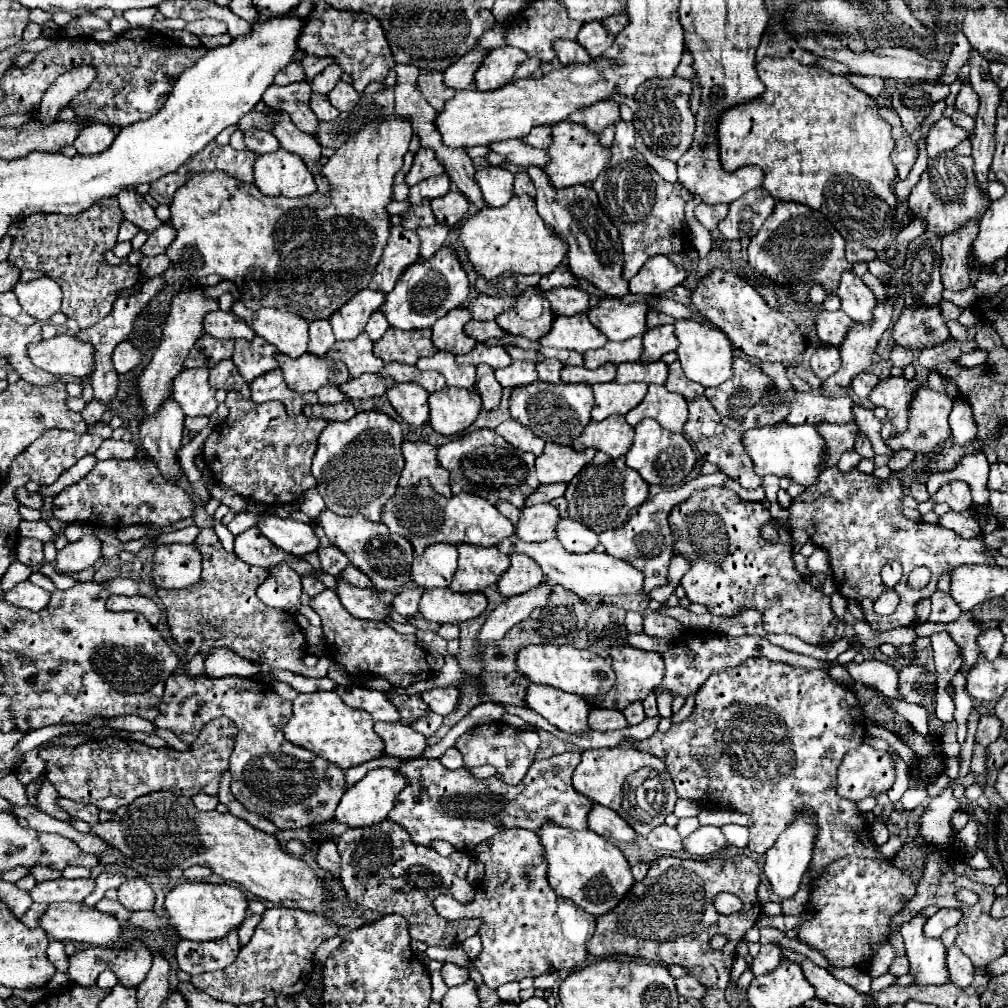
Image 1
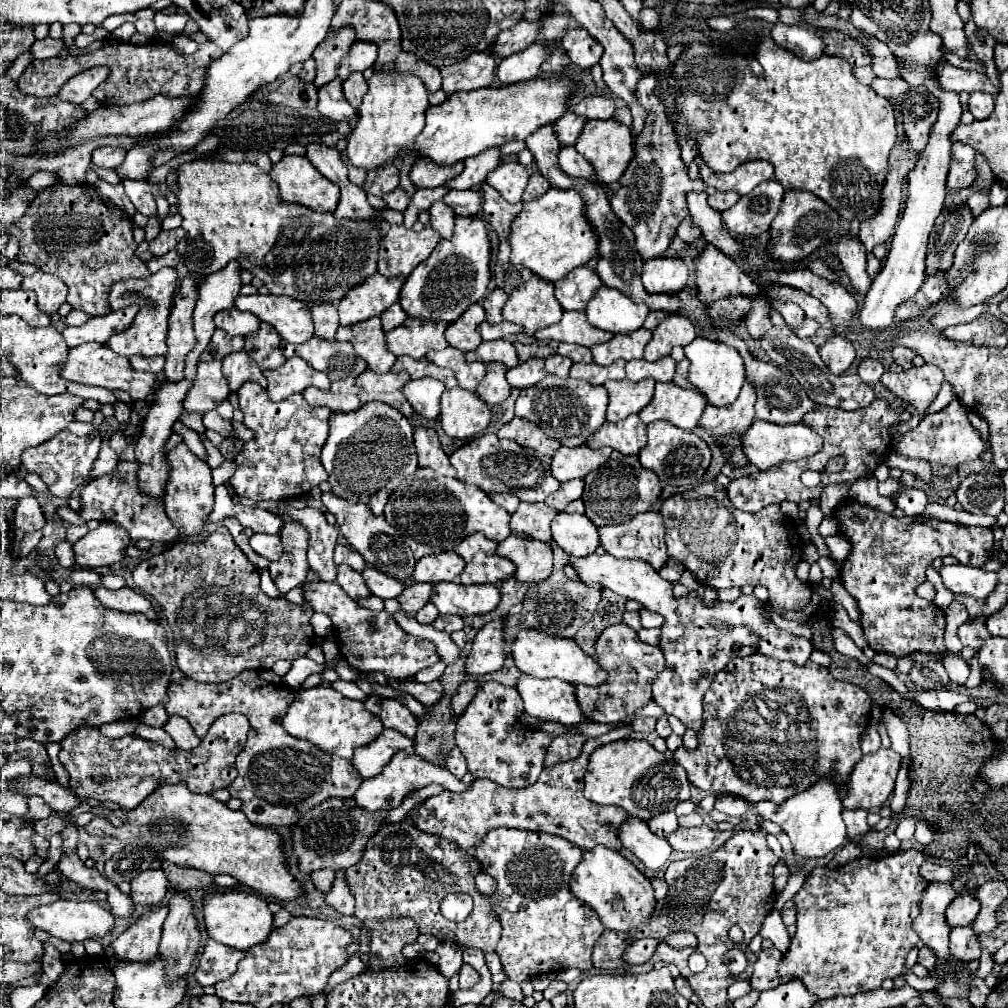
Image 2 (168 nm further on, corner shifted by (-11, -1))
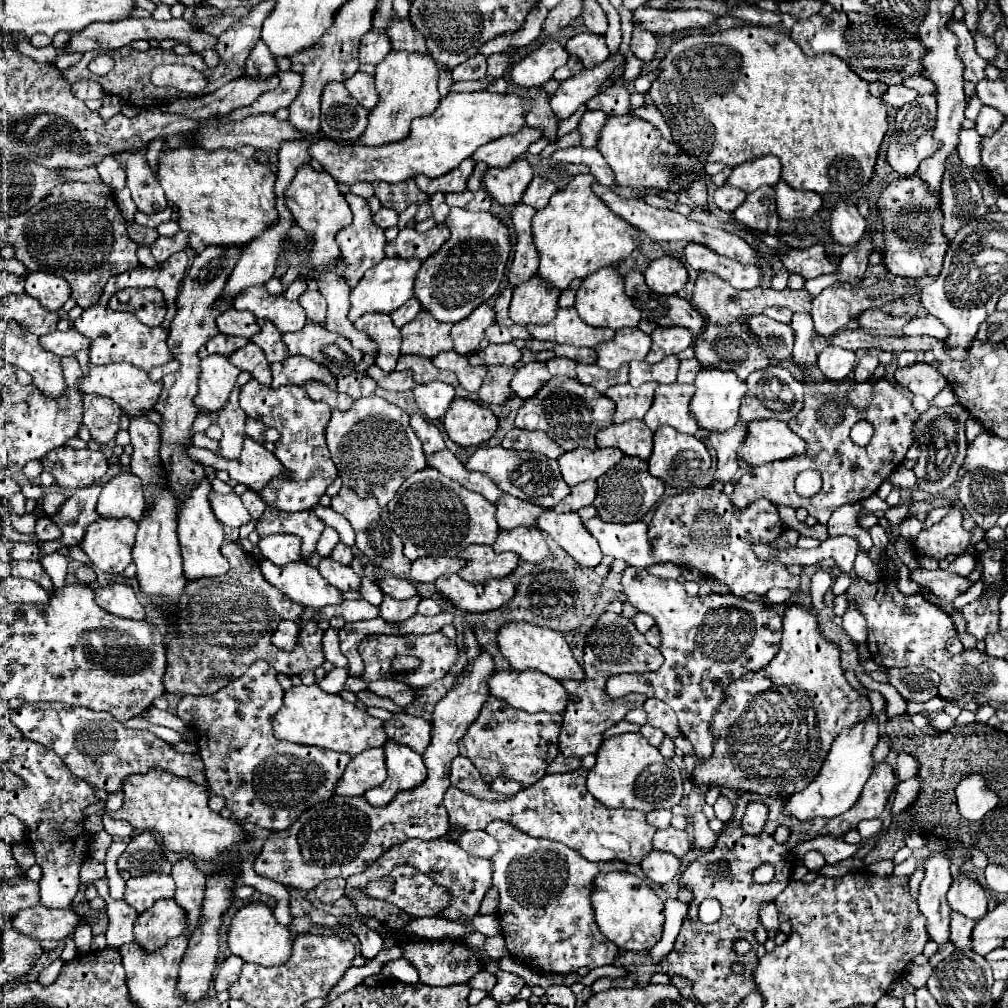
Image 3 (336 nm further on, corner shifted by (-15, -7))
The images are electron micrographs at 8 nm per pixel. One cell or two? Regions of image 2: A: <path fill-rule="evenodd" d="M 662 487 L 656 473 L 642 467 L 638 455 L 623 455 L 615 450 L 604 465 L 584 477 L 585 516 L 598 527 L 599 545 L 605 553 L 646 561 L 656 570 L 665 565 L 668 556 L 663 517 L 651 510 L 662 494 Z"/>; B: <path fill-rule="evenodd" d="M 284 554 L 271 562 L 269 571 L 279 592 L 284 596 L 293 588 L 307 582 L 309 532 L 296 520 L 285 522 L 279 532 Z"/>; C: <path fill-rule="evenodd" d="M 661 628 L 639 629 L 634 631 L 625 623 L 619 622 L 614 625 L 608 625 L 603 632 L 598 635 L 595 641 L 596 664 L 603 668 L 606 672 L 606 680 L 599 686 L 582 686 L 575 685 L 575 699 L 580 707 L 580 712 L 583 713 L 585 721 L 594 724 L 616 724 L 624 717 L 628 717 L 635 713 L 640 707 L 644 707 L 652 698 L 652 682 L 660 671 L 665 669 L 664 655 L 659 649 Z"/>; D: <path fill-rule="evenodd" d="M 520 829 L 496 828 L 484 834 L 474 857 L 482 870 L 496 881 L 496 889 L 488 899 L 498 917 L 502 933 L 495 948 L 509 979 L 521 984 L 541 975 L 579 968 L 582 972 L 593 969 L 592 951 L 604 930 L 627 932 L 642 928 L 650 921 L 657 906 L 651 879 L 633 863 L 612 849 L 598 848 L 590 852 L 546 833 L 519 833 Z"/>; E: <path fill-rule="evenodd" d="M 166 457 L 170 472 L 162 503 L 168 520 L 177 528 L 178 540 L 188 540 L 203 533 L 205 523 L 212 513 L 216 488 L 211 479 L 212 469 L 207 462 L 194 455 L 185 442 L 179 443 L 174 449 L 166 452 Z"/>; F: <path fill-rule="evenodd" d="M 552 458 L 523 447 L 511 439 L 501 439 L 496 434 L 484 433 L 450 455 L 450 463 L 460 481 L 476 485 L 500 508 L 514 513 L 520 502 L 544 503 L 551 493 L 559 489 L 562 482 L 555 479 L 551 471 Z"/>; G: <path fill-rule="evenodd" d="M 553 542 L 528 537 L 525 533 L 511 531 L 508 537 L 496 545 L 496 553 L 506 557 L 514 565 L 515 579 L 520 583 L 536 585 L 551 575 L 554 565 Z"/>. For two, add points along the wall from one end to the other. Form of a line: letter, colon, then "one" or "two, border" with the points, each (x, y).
A: two, border (650, 510), (639, 512), (626, 522), (604, 524), (598, 528)
B: one
C: two, border (638, 632), (637, 635), (644, 642), (657, 646)
D: two, border (584, 852), (582, 859), (572, 870), (569, 888), (595, 913), (604, 929)
E: one
F: two, border (488, 494), (491, 491), (512, 492), (520, 501)
G: one

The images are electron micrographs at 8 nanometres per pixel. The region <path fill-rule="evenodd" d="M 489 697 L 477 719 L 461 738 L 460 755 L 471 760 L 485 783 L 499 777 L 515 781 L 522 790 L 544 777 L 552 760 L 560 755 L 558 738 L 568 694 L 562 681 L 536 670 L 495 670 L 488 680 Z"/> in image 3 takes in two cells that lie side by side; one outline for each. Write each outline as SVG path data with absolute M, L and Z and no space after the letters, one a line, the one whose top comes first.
M495 670L495 674L488 680L488 690L492 697L498 698L502 702L507 702L508 706L517 707L527 713L551 713L563 714L568 700L568 694L562 681L552 679L549 675L536 670L525 670L522 672L508 670Z
M489 694L477 719L461 738L460 755L471 760L485 783L491 784L495 779L505 777L519 783L525 790L540 781L552 760L560 755L558 738L561 724L562 714L530 714Z

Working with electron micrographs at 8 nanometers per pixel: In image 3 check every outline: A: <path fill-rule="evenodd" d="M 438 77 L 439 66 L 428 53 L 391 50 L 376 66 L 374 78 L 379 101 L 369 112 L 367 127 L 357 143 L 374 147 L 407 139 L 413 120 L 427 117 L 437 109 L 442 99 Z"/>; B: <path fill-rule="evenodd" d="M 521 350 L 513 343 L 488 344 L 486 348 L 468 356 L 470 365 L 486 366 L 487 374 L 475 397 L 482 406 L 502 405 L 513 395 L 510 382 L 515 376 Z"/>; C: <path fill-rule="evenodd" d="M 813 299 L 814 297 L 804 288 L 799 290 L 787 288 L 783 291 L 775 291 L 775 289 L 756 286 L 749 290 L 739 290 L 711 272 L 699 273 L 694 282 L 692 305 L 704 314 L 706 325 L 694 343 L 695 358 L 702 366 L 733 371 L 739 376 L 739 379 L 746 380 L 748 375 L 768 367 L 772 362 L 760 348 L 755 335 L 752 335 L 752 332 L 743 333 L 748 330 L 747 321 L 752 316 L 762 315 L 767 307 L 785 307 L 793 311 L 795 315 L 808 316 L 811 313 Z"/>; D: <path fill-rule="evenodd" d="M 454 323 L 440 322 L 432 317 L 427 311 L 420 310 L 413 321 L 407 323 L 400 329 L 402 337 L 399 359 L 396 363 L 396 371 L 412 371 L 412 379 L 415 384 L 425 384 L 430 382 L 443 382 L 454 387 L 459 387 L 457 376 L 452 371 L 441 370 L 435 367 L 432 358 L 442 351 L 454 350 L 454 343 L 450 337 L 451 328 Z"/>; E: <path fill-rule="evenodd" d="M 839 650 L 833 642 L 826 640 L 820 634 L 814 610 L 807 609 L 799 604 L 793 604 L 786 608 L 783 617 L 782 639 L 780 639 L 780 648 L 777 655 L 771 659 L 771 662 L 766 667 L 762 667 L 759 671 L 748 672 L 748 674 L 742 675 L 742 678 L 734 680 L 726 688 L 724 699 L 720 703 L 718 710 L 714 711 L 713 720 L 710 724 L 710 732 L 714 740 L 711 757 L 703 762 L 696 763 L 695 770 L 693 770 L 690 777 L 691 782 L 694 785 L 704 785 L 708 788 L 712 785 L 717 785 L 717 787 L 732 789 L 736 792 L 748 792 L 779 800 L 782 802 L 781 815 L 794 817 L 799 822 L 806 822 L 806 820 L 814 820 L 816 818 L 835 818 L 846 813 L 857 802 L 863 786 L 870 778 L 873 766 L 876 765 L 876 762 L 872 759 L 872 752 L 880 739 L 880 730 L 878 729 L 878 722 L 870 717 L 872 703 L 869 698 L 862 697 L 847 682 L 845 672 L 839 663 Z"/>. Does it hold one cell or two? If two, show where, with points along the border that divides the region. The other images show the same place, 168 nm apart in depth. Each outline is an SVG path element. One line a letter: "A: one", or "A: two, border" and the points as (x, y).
A: one
B: two, border (486, 366), (489, 364), (504, 364), (516, 367)
C: one
D: two, border (402, 354), (417, 354), (431, 358)
E: two, border (870, 717), (845, 728), (830, 744), (818, 773), (802, 789), (782, 802)

